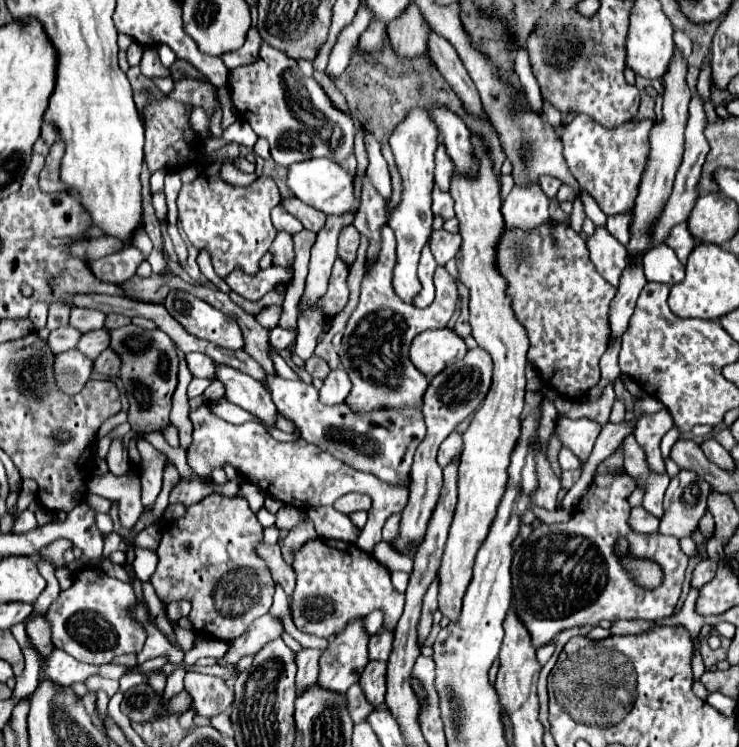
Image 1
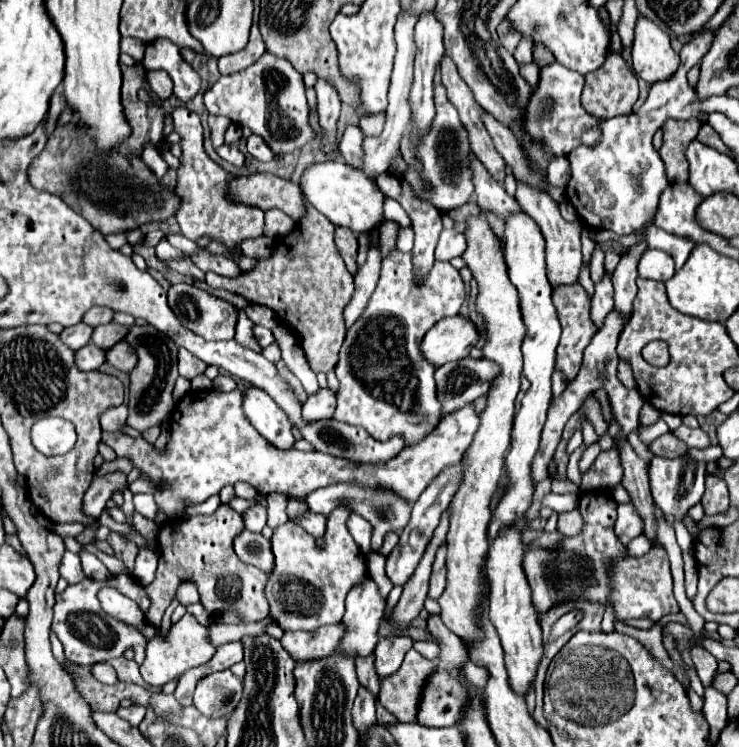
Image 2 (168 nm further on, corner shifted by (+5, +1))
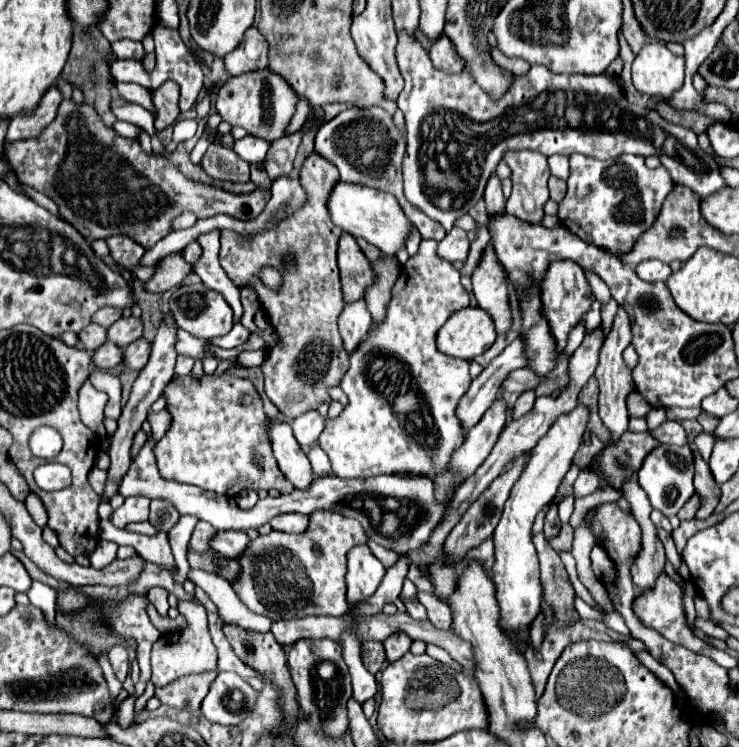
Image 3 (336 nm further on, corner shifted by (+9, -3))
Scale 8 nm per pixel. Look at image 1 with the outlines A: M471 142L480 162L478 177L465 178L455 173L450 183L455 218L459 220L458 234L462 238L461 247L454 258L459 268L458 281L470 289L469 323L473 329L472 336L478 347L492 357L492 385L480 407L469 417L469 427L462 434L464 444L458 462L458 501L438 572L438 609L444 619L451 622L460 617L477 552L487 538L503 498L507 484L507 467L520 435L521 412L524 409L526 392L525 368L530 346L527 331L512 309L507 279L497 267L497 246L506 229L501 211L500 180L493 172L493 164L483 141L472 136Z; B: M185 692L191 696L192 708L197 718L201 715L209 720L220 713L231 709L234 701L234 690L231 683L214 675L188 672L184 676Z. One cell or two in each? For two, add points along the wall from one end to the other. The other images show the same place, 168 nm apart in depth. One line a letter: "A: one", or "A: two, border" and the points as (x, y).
A: one
B: one

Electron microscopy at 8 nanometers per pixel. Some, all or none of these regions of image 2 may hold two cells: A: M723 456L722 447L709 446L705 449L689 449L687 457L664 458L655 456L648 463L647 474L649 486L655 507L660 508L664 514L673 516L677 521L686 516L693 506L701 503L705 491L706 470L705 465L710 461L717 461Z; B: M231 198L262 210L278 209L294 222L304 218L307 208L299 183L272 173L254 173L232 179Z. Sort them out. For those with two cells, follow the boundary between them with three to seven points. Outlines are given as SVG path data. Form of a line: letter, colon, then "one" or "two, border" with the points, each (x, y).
A: one
B: one

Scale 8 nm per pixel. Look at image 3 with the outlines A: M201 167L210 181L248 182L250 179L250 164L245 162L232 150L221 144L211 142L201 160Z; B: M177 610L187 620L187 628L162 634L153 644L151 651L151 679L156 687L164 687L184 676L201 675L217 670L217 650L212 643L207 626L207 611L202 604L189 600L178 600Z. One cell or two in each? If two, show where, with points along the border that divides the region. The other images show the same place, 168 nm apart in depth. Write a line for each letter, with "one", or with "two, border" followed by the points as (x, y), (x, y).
A: one
B: one

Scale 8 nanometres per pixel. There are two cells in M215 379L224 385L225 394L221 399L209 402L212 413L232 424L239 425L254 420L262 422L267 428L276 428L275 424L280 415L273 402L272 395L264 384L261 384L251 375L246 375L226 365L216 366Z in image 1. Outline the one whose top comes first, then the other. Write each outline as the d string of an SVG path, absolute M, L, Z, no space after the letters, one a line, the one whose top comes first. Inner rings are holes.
M226 365L216 366L215 379L224 385L224 396L228 401L257 417L267 428L276 428L280 415L264 384Z
M223 396L219 400L213 400L209 402L212 413L218 415L218 417L222 418L223 420L227 421L228 423L232 424L243 424L247 421L259 421L257 417L248 413L241 407L234 405L231 401L228 401L225 396Z

